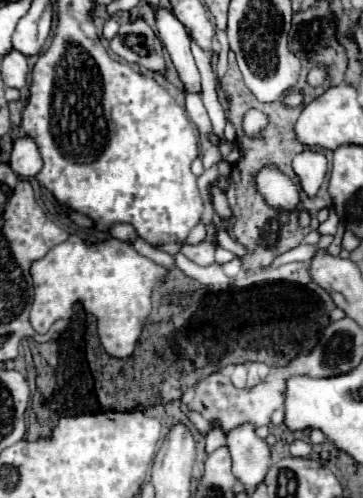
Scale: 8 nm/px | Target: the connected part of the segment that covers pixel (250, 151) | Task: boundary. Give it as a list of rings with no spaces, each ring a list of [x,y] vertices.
[[[283,104],[283,120],[269,120],[269,124],[265,126],[263,130],[263,138],[261,140],[251,140],[247,138],[247,134],[243,132],[243,120],[231,120],[233,126],[237,128],[237,136],[241,140],[241,148],[243,148],[243,156],[237,164],[233,164],[233,170],[231,170],[231,186],[227,190],[227,200],[231,204],[231,210],[233,210],[233,216],[235,216],[235,224],[233,224],[233,234],[235,238],[245,244],[249,248],[249,254],[243,258],[243,270],[257,270],[257,268],[265,268],[273,262],[275,256],[295,248],[301,244],[301,240],[305,238],[307,232],[315,230],[319,226],[319,222],[315,220],[317,212],[321,208],[329,208],[329,192],[327,188],[321,188],[319,194],[315,196],[315,200],[305,200],[305,206],[303,206],[303,200],[297,208],[305,208],[311,212],[311,226],[307,228],[301,228],[297,224],[297,214],[295,212],[283,212],[281,208],[273,208],[265,202],[265,198],[257,192],[255,188],[255,174],[265,168],[265,166],[277,166],[283,174],[287,174],[289,178],[293,178],[293,170],[291,170],[291,160],[295,154],[299,154],[301,150],[305,150],[305,146],[295,138],[295,122],[301,114],[303,106],[299,108],[291,108],[291,106],[285,106]]]

